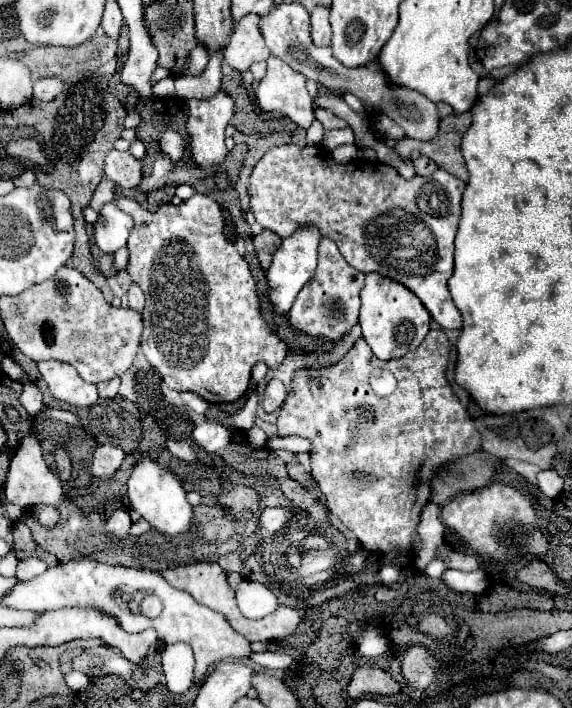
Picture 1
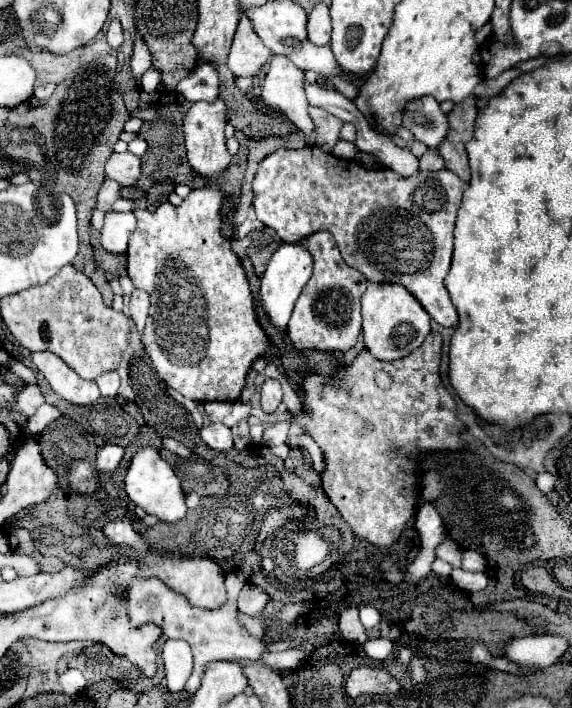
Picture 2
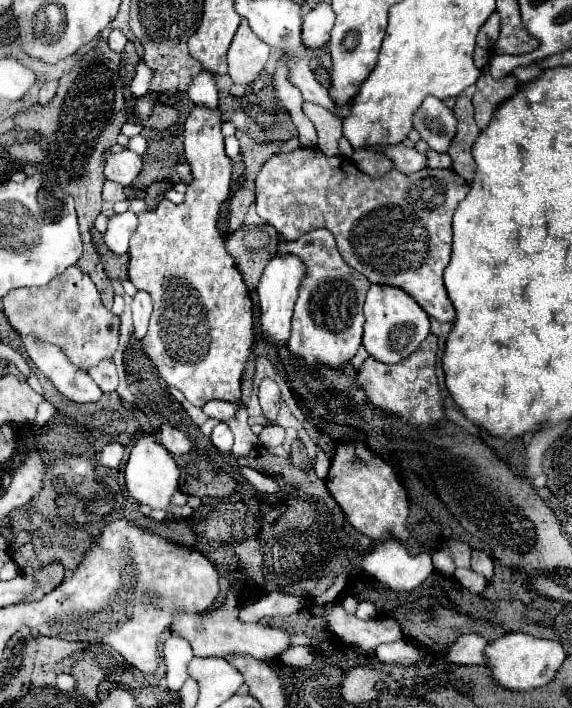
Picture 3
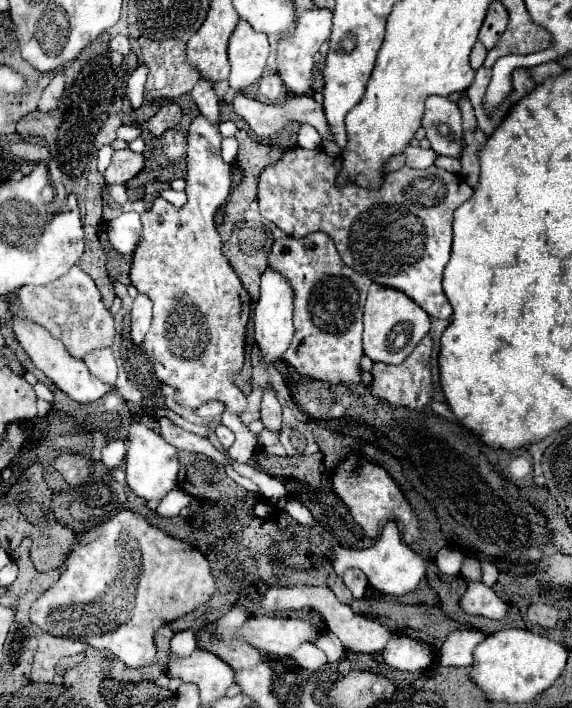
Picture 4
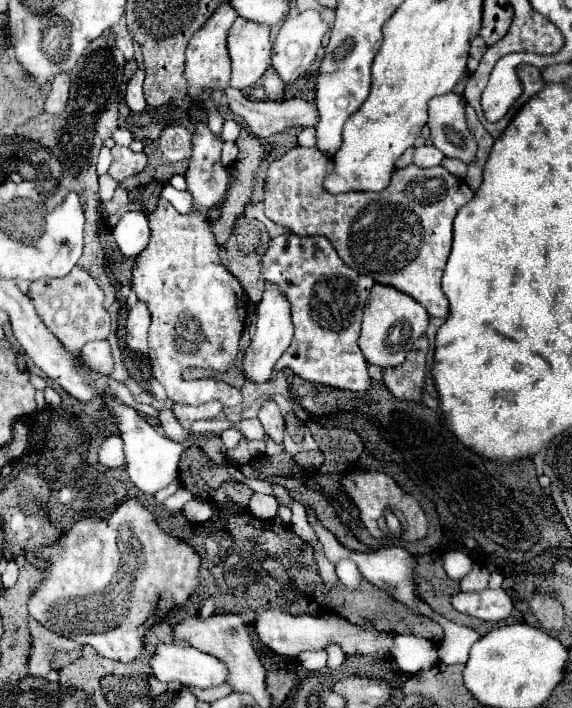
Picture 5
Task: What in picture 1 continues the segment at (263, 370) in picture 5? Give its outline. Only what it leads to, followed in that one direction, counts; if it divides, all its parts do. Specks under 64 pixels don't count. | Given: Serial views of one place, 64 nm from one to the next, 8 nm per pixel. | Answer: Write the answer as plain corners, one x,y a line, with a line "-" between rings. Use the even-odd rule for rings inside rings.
306,224
304,228
300,226
294,234
282,240
280,248
274,254
272,266
266,272
268,278
268,298
278,314
288,314
290,306
296,298
296,294
302,290
302,286
314,276
316,266
318,266
318,246
320,246
320,230
312,224

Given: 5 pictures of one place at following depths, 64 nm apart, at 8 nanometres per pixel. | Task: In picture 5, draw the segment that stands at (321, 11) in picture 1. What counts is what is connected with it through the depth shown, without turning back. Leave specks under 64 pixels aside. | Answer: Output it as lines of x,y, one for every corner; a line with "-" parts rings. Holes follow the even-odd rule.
306,10
306,12
300,12
300,14
292,14
284,20
284,24
278,32
278,38
274,42
272,66
286,84
298,82
308,72
308,68
312,66
312,62
316,58
318,48
322,46
322,38
326,36
328,28
330,28
328,22
322,20
318,10

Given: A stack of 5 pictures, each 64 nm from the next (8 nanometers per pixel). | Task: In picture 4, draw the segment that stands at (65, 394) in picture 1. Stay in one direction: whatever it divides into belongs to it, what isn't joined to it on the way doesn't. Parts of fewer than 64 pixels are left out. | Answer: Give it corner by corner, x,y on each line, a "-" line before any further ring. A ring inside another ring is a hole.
14,316
14,334
16,334
20,346
26,350
26,354
28,354
28,356
32,358
32,362
36,364
36,368
42,370
42,372
44,372
66,396
70,396
72,400
86,404
86,402
94,402
94,400
102,398
106,392
114,390
112,386
106,386
106,384
102,384
100,380
96,380
96,378
88,372
88,368
86,368
86,364
84,364
82,360
76,360
76,358
68,356
64,344
60,344
60,340
48,336
48,332
44,332
40,326
30,324
30,322
24,322
24,320
20,320
20,318

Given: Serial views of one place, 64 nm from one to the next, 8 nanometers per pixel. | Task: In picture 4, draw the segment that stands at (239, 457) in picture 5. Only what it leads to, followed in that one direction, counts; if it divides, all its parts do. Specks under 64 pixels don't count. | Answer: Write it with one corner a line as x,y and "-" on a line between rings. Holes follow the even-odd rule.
202,114
192,120
186,140
188,202
174,212
170,210
170,216
158,216
158,210
146,210
140,216
142,232
134,248
130,280
138,292
154,302
146,354
158,378
178,390
178,400
184,406
200,408
210,400
224,402
230,418
226,426
234,426
236,418
242,424
240,414
246,410
246,396
234,380
244,364
250,296
222,252
222,240
214,224
216,210
230,194
232,168
220,156
218,124

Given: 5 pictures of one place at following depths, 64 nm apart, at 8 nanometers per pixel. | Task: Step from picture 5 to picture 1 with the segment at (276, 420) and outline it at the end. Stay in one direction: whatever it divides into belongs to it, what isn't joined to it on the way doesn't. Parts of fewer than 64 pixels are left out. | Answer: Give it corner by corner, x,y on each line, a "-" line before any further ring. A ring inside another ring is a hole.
270,380
262,396
262,406
266,412
276,412
282,406
284,398
286,398
286,386
280,380

